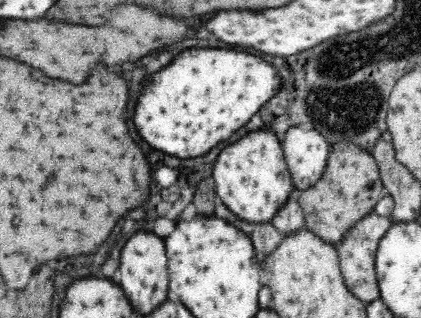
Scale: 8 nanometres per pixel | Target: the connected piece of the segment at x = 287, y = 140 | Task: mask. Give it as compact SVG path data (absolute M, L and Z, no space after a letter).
M290 128L281 142L281 149L298 192L312 188L325 176L331 146L316 130Z

